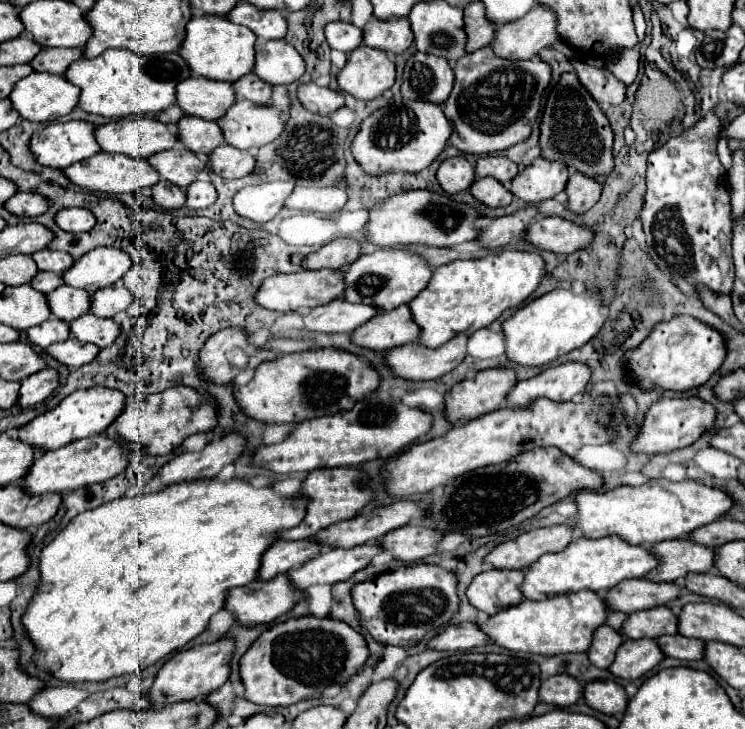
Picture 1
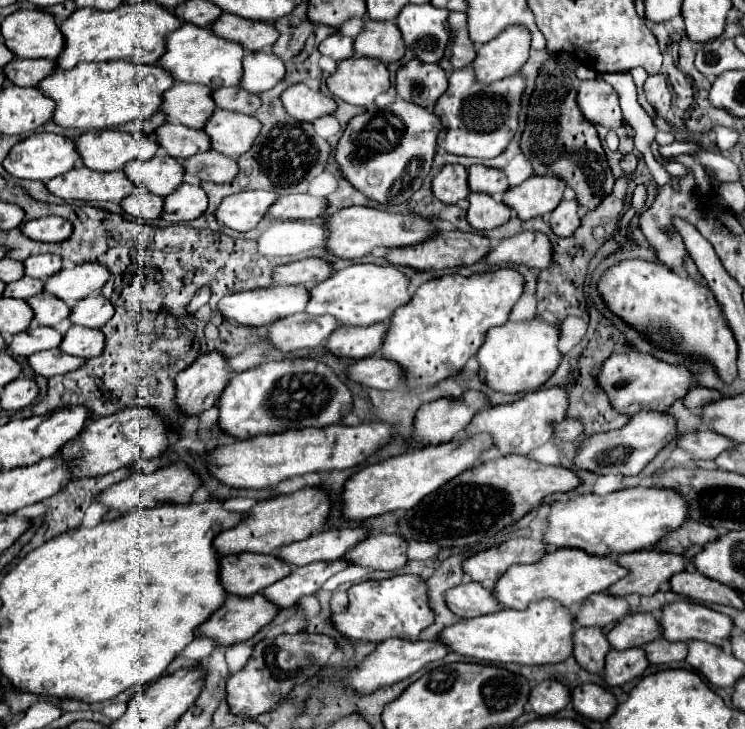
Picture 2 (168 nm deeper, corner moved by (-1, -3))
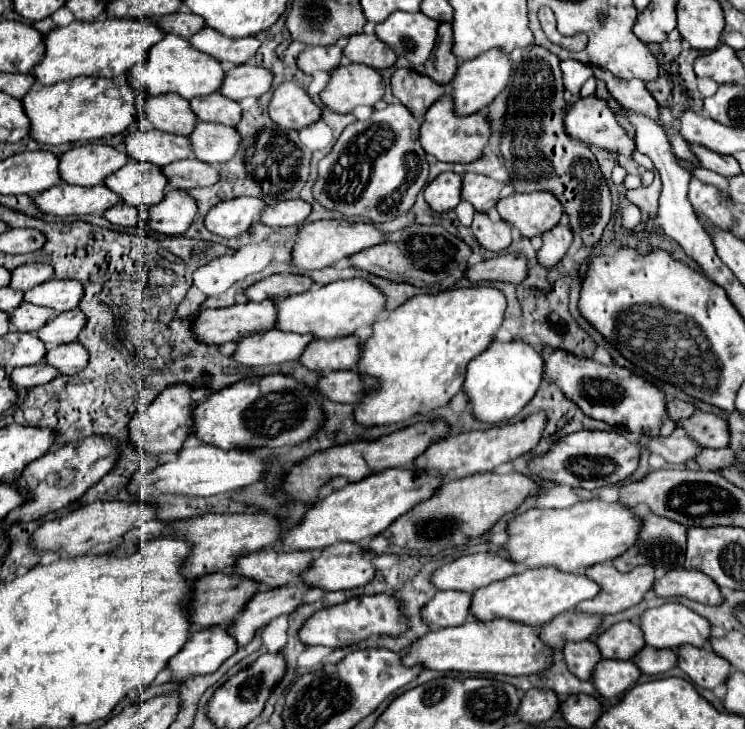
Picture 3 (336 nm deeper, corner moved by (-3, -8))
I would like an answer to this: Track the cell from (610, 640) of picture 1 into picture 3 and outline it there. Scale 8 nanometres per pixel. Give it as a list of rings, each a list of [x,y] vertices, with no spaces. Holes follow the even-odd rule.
[[[592,640],[568,642],[568,644],[564,644],[562,652],[564,652],[564,660],[568,664],[568,670],[574,676],[578,676],[580,680],[590,680],[592,670],[602,660],[602,654]]]

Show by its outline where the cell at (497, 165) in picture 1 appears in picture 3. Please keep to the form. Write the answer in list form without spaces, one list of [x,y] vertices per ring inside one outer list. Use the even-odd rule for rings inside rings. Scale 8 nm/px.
[[[474,172],[464,174],[462,182],[462,200],[472,202],[478,212],[488,212],[490,208],[494,208],[500,200],[500,190],[506,186],[504,182]]]

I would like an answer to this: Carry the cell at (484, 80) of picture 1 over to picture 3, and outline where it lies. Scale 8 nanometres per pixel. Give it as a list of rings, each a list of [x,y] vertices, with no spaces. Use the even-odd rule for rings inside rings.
[[[450,94],[442,96],[440,100],[436,100],[428,108],[426,120],[420,128],[422,148],[426,148],[428,154],[432,154],[434,158],[438,158],[442,162],[462,162],[462,164],[476,162],[478,158],[482,158],[490,136],[492,136],[490,118],[484,116],[482,112],[474,112],[470,116],[458,116],[454,110],[454,100]]]

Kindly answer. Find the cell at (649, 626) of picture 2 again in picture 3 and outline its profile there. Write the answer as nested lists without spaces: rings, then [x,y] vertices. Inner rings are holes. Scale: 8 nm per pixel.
[[[618,622],[598,636],[596,646],[604,658],[628,660],[634,658],[646,646],[646,642],[640,626],[632,622]]]

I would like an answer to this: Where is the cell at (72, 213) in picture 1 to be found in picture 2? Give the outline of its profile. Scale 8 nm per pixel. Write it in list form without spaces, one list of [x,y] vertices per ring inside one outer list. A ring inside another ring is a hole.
[[[42,217],[42,219],[32,219],[26,221],[22,225],[22,235],[26,235],[28,239],[34,241],[42,241],[42,243],[56,243],[56,241],[64,241],[68,239],[72,233],[72,225],[62,219],[62,217]]]

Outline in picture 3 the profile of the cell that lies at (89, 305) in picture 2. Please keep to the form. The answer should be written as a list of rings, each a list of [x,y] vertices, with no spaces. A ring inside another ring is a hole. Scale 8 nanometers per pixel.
[[[76,308],[72,312],[62,312],[54,320],[50,320],[50,324],[40,328],[38,336],[40,336],[40,340],[44,340],[46,346],[68,344],[68,342],[78,340],[78,334],[86,326],[86,322],[88,322],[88,318],[84,316],[84,312],[80,308]]]

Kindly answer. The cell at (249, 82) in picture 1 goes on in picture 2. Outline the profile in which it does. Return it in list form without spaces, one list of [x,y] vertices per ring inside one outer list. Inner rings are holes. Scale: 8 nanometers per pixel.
[[[218,87],[212,91],[214,105],[218,109],[252,115],[260,107],[260,99],[254,93],[248,93],[240,87]]]

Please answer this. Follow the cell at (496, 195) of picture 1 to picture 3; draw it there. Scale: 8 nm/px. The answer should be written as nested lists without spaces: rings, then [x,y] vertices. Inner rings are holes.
[[[486,212],[474,214],[472,232],[480,246],[492,252],[502,252],[512,242],[512,224],[506,220],[492,220]]]

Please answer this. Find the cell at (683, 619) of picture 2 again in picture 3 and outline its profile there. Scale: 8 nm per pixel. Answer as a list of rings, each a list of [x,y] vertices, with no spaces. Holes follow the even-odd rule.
[[[662,604],[642,614],[640,628],[646,644],[654,648],[678,648],[683,644],[706,646],[712,624],[684,604]]]

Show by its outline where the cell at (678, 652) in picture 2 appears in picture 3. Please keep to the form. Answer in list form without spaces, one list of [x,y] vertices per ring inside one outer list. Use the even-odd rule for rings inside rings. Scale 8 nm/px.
[[[644,646],[636,658],[632,658],[644,674],[662,674],[678,664],[678,656],[674,650],[658,650],[652,646]]]

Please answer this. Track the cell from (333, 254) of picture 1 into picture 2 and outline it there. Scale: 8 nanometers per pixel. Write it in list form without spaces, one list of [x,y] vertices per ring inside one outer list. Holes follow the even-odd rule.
[[[302,259],[302,261],[294,261],[288,265],[278,265],[272,271],[272,279],[274,285],[314,285],[320,281],[326,281],[332,275],[332,267],[330,263],[326,263],[324,259]]]

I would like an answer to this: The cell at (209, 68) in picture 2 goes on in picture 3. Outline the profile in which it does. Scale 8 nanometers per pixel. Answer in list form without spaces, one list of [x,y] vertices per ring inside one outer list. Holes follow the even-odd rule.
[[[166,34],[164,40],[160,40],[156,46],[152,46],[148,60],[144,64],[136,64],[128,74],[134,88],[138,88],[138,90],[144,88],[144,92],[148,92],[150,96],[176,92],[186,100],[218,92],[224,82],[224,76],[226,76],[226,70],[220,60],[216,60],[214,56],[208,56],[206,52],[192,48],[188,40],[184,40],[176,34]]]

